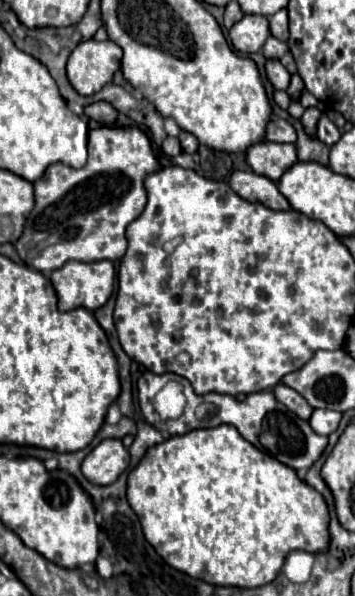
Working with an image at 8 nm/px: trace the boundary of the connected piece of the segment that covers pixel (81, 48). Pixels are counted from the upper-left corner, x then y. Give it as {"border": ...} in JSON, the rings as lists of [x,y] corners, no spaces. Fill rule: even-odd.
{"border":[[[111,40],[79,42],[69,56],[67,78],[79,94],[91,96],[113,78],[121,66],[121,56],[123,50]]]}

